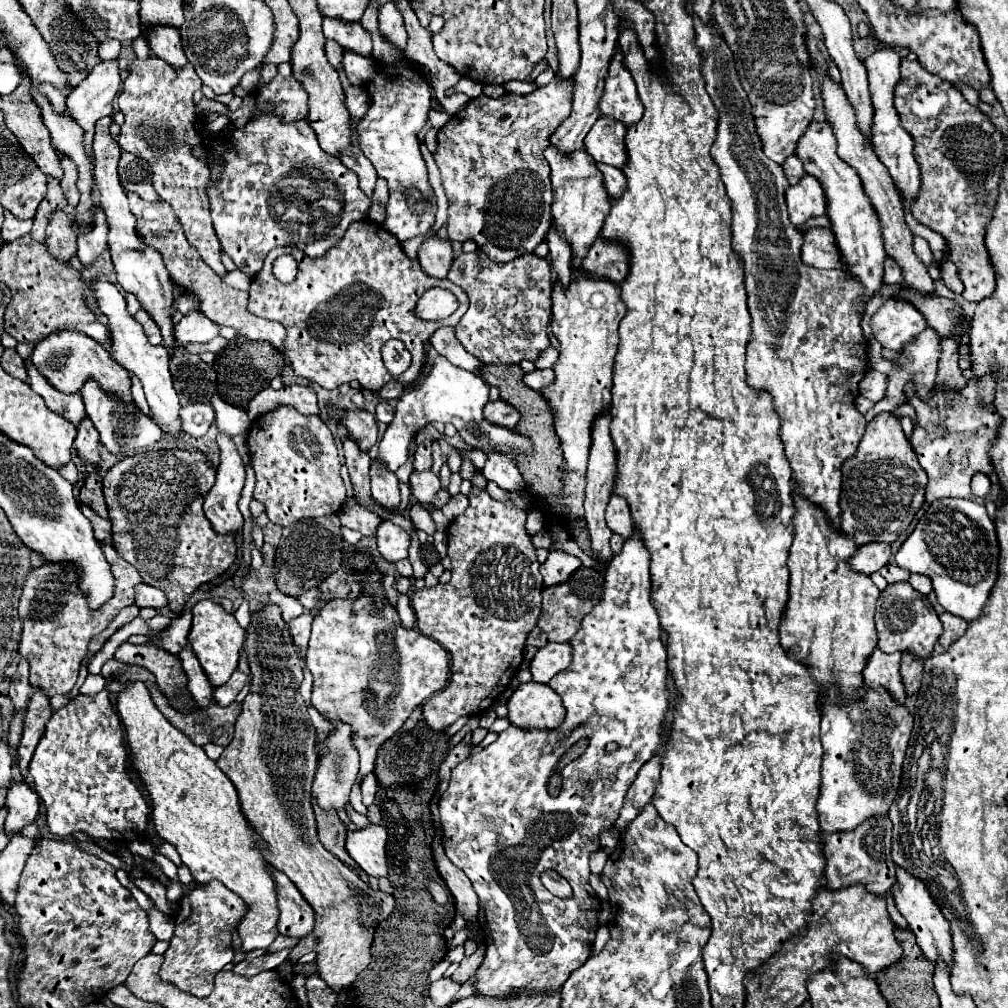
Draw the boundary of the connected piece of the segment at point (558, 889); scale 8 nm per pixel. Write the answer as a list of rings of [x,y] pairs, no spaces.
[[[547,870],[542,873],[541,881],[554,896],[560,896],[560,898],[572,896],[572,888],[568,886],[568,882],[554,870]]]

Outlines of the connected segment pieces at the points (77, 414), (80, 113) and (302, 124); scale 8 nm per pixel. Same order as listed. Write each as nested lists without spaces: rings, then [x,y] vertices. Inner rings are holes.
[[[30,360],[26,364],[26,370],[28,370],[28,376],[30,376],[32,390],[44,398],[46,406],[52,408],[52,412],[60,414],[62,418],[68,418],[68,422],[72,422],[78,428],[78,424],[86,418],[82,398],[80,396],[66,396],[62,392],[52,390],[52,386],[46,384],[46,378],[42,378],[42,374],[34,368],[34,364]]]
[[[108,60],[98,64],[68,96],[66,96],[66,114],[78,122],[78,126],[84,130],[84,150],[88,154],[88,158],[92,156],[92,138],[94,138],[94,124],[96,120],[110,116],[112,114],[112,102],[114,96],[118,94],[120,88],[120,72],[118,72],[118,64],[116,60]]]
[[[260,116],[248,122],[244,130],[234,130],[232,136],[204,136],[204,142],[208,148],[218,148],[224,160],[224,172],[218,186],[210,184],[208,188],[216,236],[222,250],[250,278],[262,270],[264,258],[272,248],[296,246],[310,258],[320,258],[340,242],[352,222],[364,222],[368,218],[372,202],[360,190],[356,174],[352,174],[352,170],[348,170],[338,158],[332,158],[332,154],[320,150],[308,120],[284,124],[276,116]]]

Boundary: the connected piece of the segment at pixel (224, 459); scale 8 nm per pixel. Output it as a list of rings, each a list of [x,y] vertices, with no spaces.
[[[218,434],[216,444],[220,448],[220,466],[216,470],[216,484],[212,486],[212,490],[208,492],[208,496],[204,500],[204,514],[216,532],[220,532],[220,534],[238,532],[244,524],[242,514],[238,510],[238,500],[240,500],[242,486],[244,486],[244,464],[242,464],[242,458],[240,458],[232,438],[228,438],[226,434]]]

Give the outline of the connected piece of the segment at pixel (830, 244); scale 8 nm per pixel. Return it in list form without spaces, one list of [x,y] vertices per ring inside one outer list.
[[[810,228],[804,232],[804,246],[800,248],[804,264],[814,268],[842,268],[834,234],[828,228]]]

